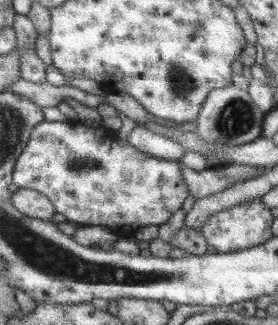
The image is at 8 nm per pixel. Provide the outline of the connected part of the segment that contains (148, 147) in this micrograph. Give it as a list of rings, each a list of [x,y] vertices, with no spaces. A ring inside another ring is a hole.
[[[140,125],[134,127],[127,134],[126,140],[139,152],[155,158],[177,160],[182,155],[190,154],[185,147],[178,145],[176,141]]]

